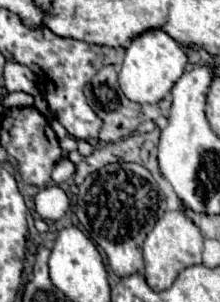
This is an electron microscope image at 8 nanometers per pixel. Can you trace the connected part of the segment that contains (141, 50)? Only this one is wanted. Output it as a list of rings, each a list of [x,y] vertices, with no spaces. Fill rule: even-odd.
[[[158,29],[146,31],[138,35],[132,41],[132,45],[126,49],[126,57],[118,73],[118,83],[122,87],[122,93],[136,103],[158,103],[170,93],[172,85],[182,77],[186,61],[188,59],[184,51],[174,39],[170,39],[170,35]]]

